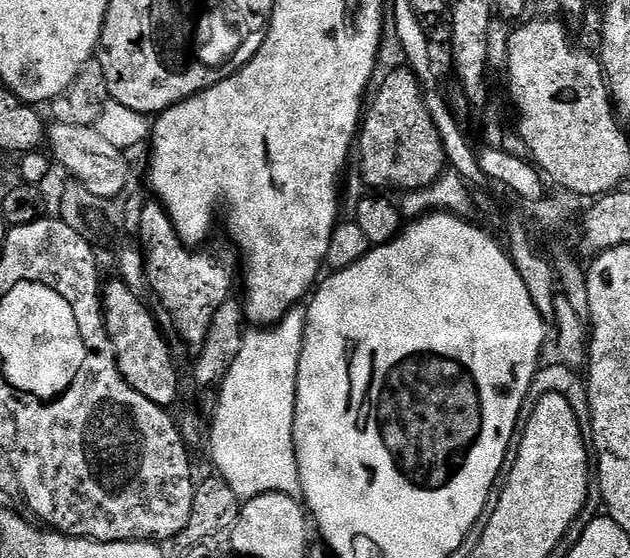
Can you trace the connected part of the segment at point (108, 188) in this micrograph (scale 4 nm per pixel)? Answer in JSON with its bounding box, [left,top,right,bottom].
[49,122,129,200]

